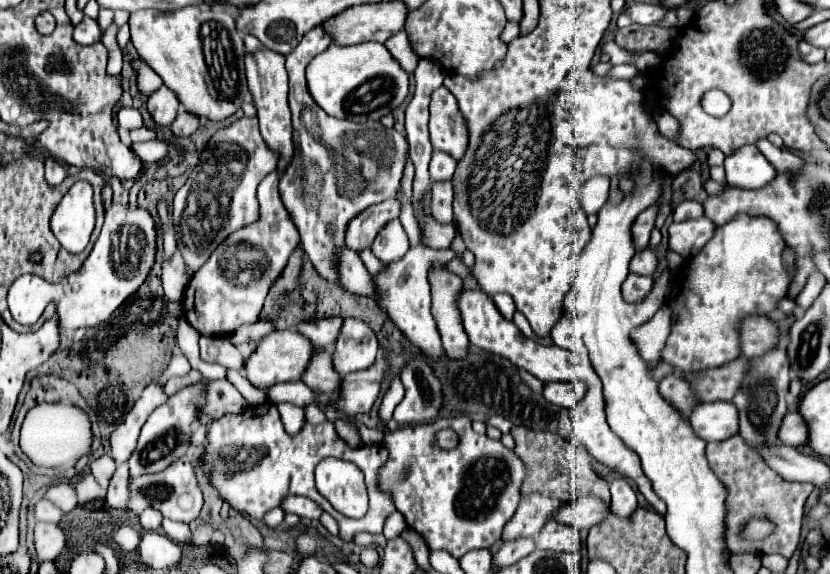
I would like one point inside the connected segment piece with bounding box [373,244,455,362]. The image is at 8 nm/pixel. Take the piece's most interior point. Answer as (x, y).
(405, 293)

